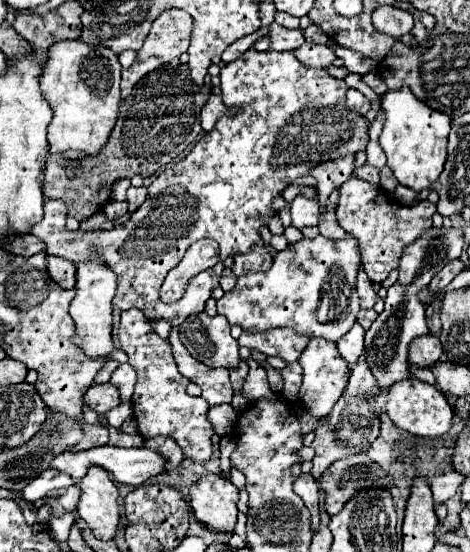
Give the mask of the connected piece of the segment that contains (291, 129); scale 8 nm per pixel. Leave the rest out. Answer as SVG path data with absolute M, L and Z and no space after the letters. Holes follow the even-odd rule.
M247 49L233 63L221 69L221 89L225 107L237 105L241 107L241 111L235 117L219 117L213 131L201 135L201 139L185 159L161 171L149 187L147 201L141 205L141 209L137 209L137 213L131 215L131 221L115 225L111 231L67 231L67 213L63 211L63 201L45 199L43 221L29 229L31 235L39 237L45 243L47 255L63 257L67 261L73 261L75 265L91 261L97 251L101 263L105 263L117 275L119 287L113 305L123 311L135 307L143 311L149 321L165 319L171 323L171 327L181 325L189 315L197 315L205 309L205 303L211 297L211 289L219 285L223 259L235 253L247 253L255 245L255 241L259 241L259 227L263 223L269 223L269 217L273 217L271 201L281 195L287 185L291 185L301 175L309 175L309 169L313 169L313 165L319 165L329 157L355 155L357 151L365 151L369 143L369 121L359 113L347 111L345 107L345 93L349 89L345 81L331 77L325 69L301 65L293 57L293 51L263 53L257 49ZM203 237L215 239L219 243L221 261L215 267L193 277L179 301L169 305L161 303L159 289L167 273L183 259L185 251Z

